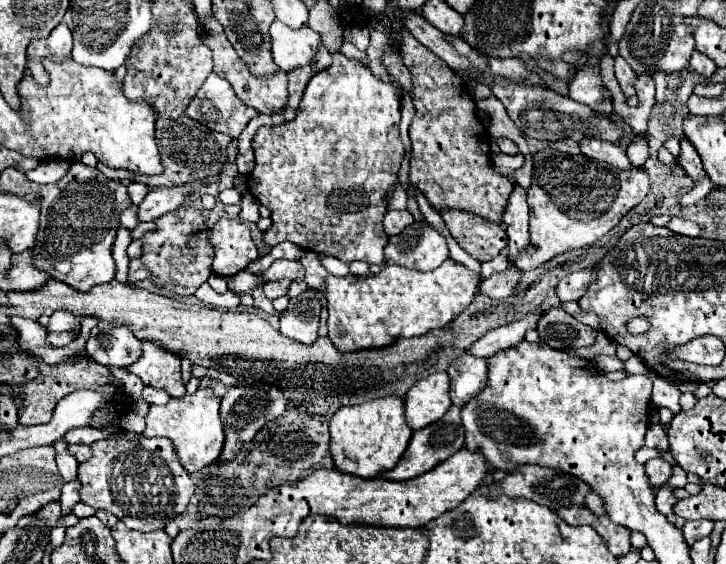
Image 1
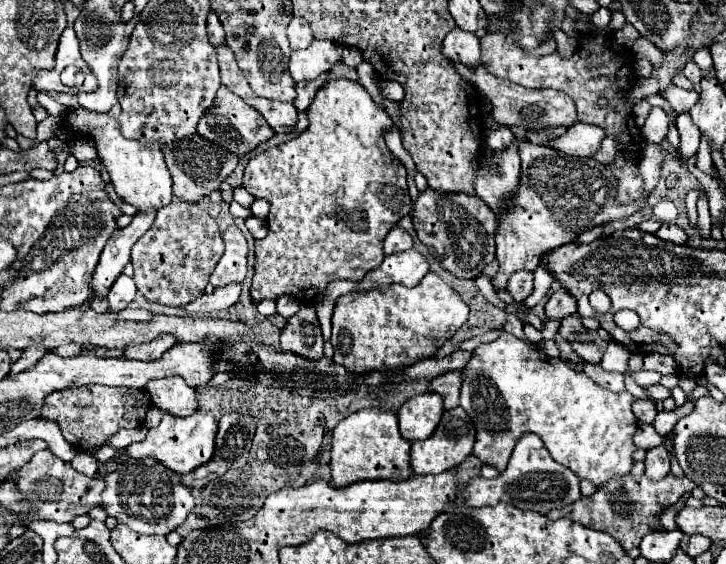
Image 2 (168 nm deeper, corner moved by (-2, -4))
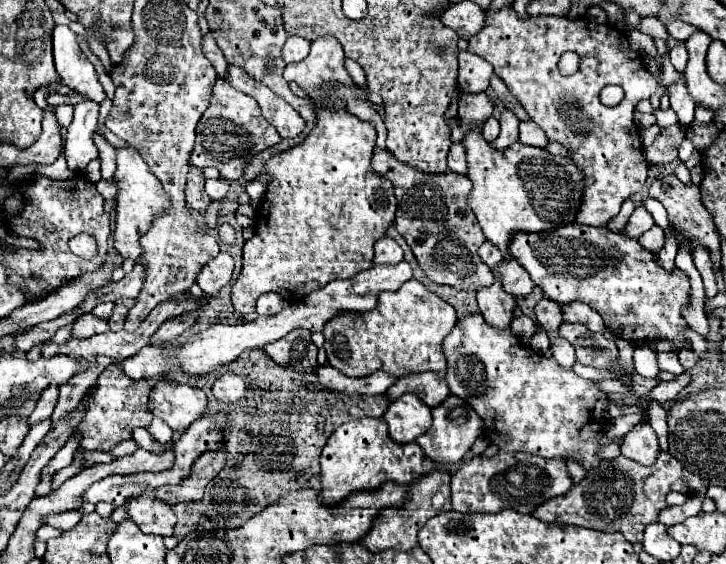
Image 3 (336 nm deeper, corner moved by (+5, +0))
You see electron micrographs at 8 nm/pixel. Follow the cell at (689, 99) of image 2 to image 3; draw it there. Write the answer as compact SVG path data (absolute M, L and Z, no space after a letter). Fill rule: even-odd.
M511 7L487 15L485 27L469 39L469 51L493 65L495 75L499 75L509 91L519 99L529 117L545 131L549 141L559 141L573 151L571 159L585 173L585 195L583 205L577 213L577 221L591 227L603 227L611 217L619 213L623 201L633 197L645 185L647 165L643 159L639 128L634 123L633 107L641 99L651 99L651 95L657 91L669 93L667 87L659 87L657 77L645 71L641 55L633 51L627 41L629 39L623 31L609 25L597 25L587 17L581 17L577 21L569 21L565 17L531 17L529 21L521 21ZM565 51L575 51L581 57L581 67L571 77L561 77L557 71L557 61ZM605 85L623 87L625 97L617 107L605 107L599 101L599 91Z

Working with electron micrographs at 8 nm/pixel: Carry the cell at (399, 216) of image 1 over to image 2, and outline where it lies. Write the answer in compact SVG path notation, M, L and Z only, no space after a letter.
M394 227L384 239L384 255L402 253L402 251L408 251L408 249L412 249L412 237L404 229Z

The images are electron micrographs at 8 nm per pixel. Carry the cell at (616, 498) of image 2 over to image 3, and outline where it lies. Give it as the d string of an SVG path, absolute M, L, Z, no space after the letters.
M659 453L657 463L651 467L639 465L619 455L611 461L601 461L601 465L597 469L591 469L579 485L573 485L569 489L569 493L565 493L563 497L545 501L533 511L533 515L547 523L589 527L605 533L619 531L629 543L641 543L645 525L657 521L659 511L667 505L665 495L669 491L697 493L705 485L709 483L695 475L693 487L691 487L691 473L683 469L681 463L669 453Z

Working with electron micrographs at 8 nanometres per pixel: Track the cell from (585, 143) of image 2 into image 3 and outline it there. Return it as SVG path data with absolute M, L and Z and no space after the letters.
M525 121L519 125L519 141L525 145L535 145L535 147L547 147L549 139L545 137L545 131L533 121Z

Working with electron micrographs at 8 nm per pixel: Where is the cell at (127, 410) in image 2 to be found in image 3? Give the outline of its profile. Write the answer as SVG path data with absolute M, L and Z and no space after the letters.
M107 367L99 379L97 379L97 385L91 389L89 397L85 397L85 417L81 419L81 425L77 427L75 433L81 435L81 441L79 445L83 449L89 449L89 451L109 451L117 441L123 441L123 439L131 439L131 433L135 427L147 427L147 423L153 419L149 407L147 407L147 397L149 397L149 391L153 389L153 385L157 385L161 379L165 377L159 377L159 379L145 379L145 381L131 381L129 377L125 377L125 373L121 373L121 369L117 367Z

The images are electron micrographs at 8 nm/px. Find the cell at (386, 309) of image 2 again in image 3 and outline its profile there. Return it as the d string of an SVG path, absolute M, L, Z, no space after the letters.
M411 279L399 291L381 293L375 309L369 313L337 313L337 317L331 317L323 329L323 347L329 365L349 377L365 377L379 369L397 377L421 371L437 371L443 375L445 355L441 343L455 323L455 309L423 283Z

